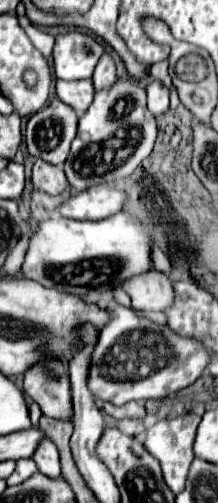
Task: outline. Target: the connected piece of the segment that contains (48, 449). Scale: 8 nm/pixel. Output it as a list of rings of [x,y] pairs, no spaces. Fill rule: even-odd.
[[[45,440],[39,444],[37,452],[33,454],[33,460],[37,462],[39,472],[43,472],[49,478],[61,478],[61,462],[57,446],[51,440]]]

